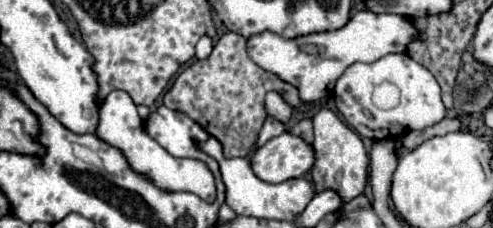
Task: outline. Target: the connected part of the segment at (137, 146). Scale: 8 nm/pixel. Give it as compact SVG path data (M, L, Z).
M111 91L105 97L105 103L103 103L101 111L99 111L97 137L107 141L109 145L121 149L125 153L125 157L129 159L129 165L137 173L147 175L161 189L167 189L167 191L189 191L189 193L199 195L201 199L217 195L215 193L213 173L209 171L209 167L205 167L205 163L201 163L197 159L177 159L177 157L169 155L157 141L153 141L145 133L143 121L141 121L141 117L137 113L137 107L135 107L133 99L125 91Z

